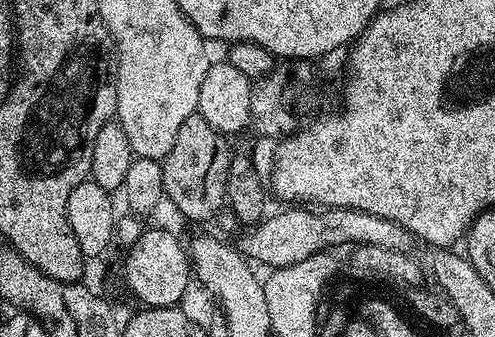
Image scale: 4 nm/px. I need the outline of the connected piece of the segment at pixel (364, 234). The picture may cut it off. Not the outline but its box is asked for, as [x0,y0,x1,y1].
[236,206,416,269]

